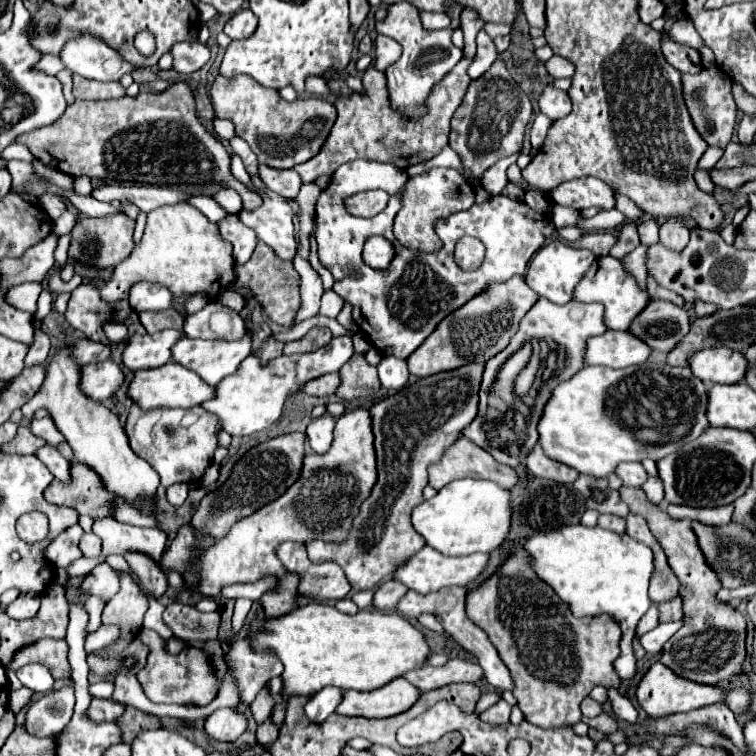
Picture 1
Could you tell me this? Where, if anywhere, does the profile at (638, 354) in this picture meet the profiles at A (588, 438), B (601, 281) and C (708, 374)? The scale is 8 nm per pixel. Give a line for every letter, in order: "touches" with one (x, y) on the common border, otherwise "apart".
A: touches (616, 368)
B: touches (617, 330)
C: apart

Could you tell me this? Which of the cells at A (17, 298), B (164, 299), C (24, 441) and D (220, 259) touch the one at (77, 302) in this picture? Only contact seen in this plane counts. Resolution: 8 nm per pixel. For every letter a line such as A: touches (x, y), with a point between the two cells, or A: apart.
A: apart
B: touches (129, 304)
C: apart
D: touches (107, 301)

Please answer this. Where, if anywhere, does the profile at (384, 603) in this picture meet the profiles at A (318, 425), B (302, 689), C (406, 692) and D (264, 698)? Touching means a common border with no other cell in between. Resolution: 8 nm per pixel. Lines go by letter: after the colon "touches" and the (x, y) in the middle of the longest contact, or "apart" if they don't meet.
A: apart
B: touches (381, 609)
C: apart
D: apart

